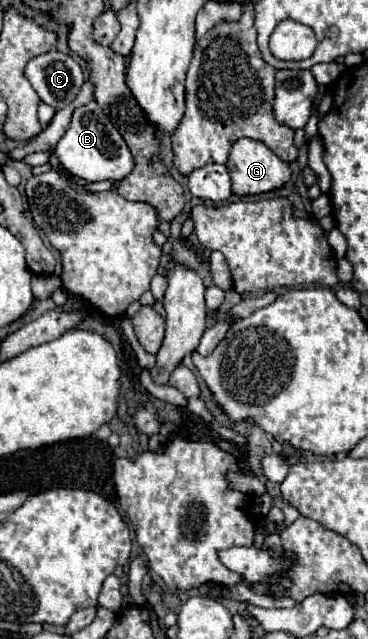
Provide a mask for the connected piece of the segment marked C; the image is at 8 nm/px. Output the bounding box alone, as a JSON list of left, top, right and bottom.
[26,51,84,109]

